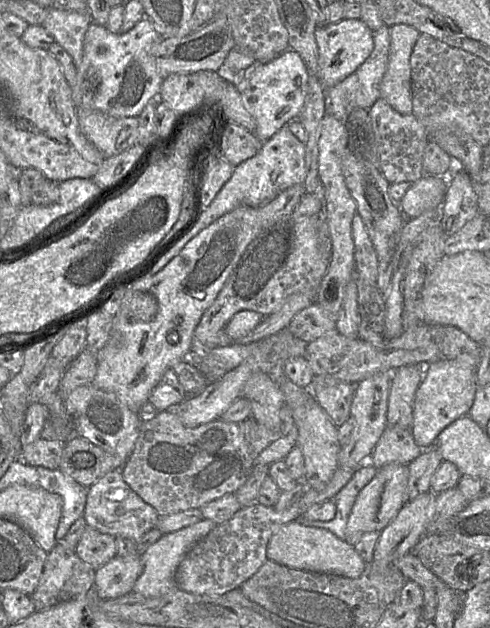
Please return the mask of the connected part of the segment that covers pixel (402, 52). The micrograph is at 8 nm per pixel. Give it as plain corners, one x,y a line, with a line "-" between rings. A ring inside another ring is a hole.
412,26
389,27
390,51
386,72
380,85
382,97
402,115
412,113
410,55
420,33

